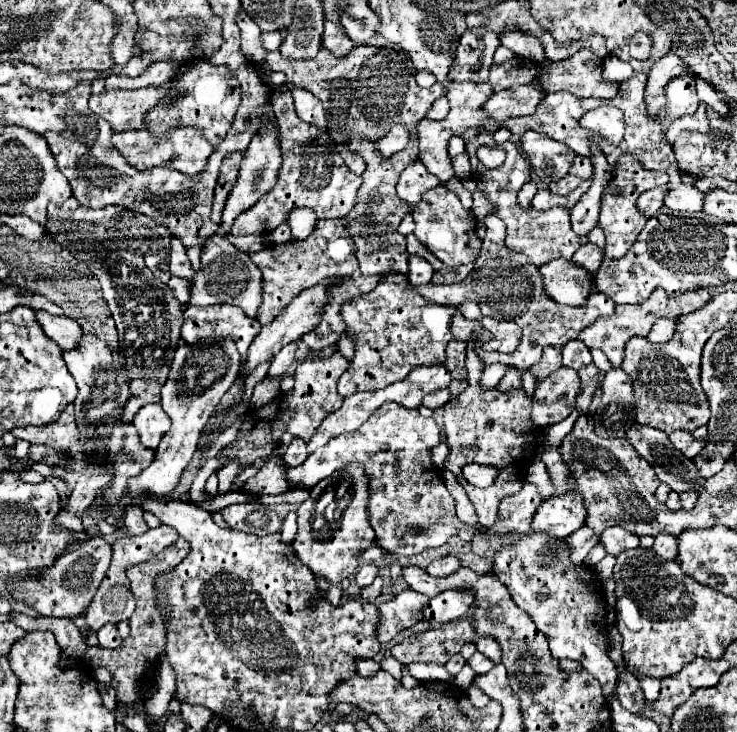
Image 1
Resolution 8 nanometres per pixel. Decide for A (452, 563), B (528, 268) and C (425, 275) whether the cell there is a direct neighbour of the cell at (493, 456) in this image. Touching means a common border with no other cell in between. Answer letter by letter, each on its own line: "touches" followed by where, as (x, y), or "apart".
A: apart
B: touches (481, 359)
C: apart

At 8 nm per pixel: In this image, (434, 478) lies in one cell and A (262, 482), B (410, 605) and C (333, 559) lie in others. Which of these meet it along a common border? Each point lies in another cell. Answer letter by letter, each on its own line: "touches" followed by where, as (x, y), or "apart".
A: touches (287, 478)
B: apart
C: touches (346, 467)

